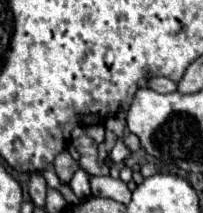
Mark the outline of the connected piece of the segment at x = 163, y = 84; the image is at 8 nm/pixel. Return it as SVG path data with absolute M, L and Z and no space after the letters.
M156 77L156 79L150 79L148 83L150 89L154 89L156 93L174 93L176 91L176 83L166 79L166 77Z

